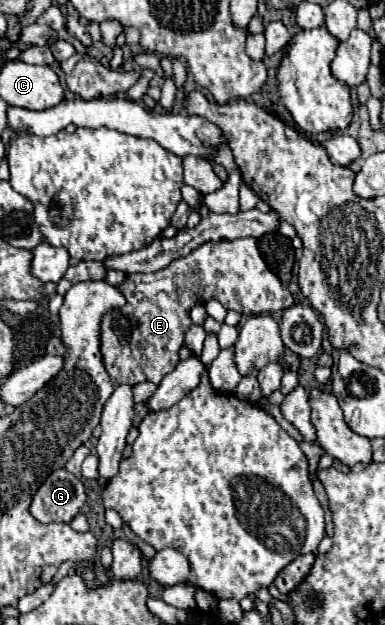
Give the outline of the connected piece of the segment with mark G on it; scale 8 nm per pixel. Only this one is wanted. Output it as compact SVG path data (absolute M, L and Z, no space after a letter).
M58 469L38 487L30 513L40 523L70 523L86 501L84 485L66 469Z

